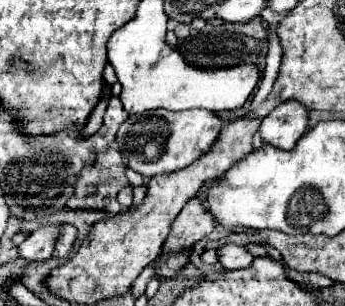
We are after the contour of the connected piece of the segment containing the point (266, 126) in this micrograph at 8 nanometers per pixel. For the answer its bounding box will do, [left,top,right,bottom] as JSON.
[259,101,307,149]

